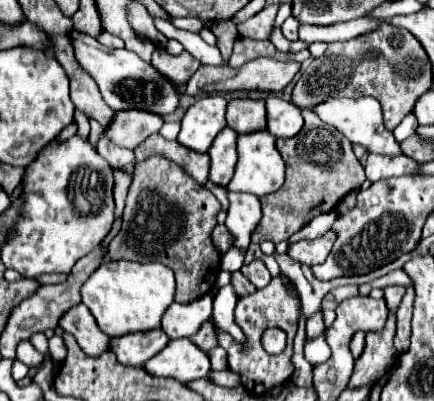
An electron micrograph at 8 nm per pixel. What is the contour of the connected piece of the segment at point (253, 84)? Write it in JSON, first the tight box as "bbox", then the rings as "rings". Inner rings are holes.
{"bbox":[185,58,299,96],"rings":[[[255,58],[241,68],[231,66],[201,66],[185,84],[185,92],[191,96],[199,96],[203,92],[235,92],[235,90],[263,90],[263,92],[279,92],[283,90],[299,70],[299,62],[279,62],[271,58]]]}

